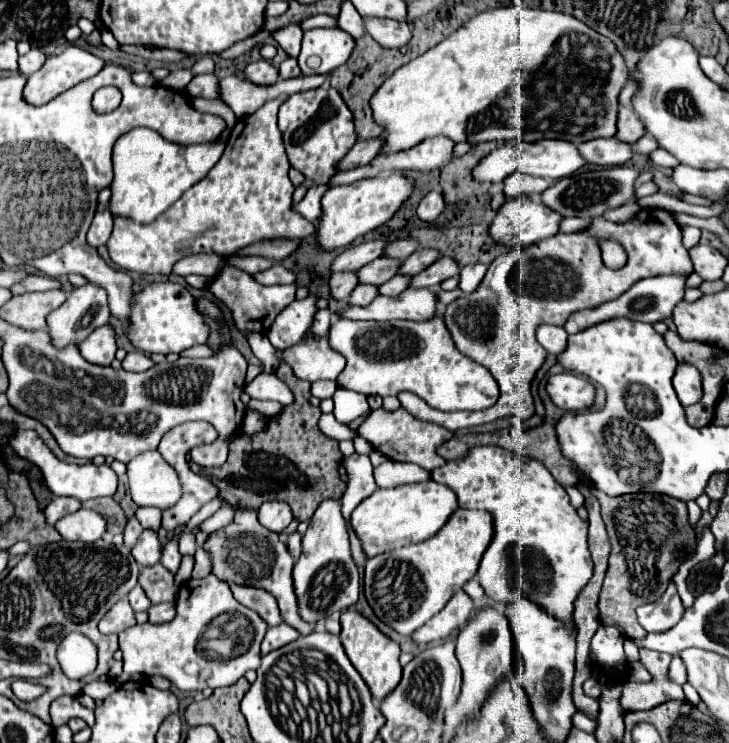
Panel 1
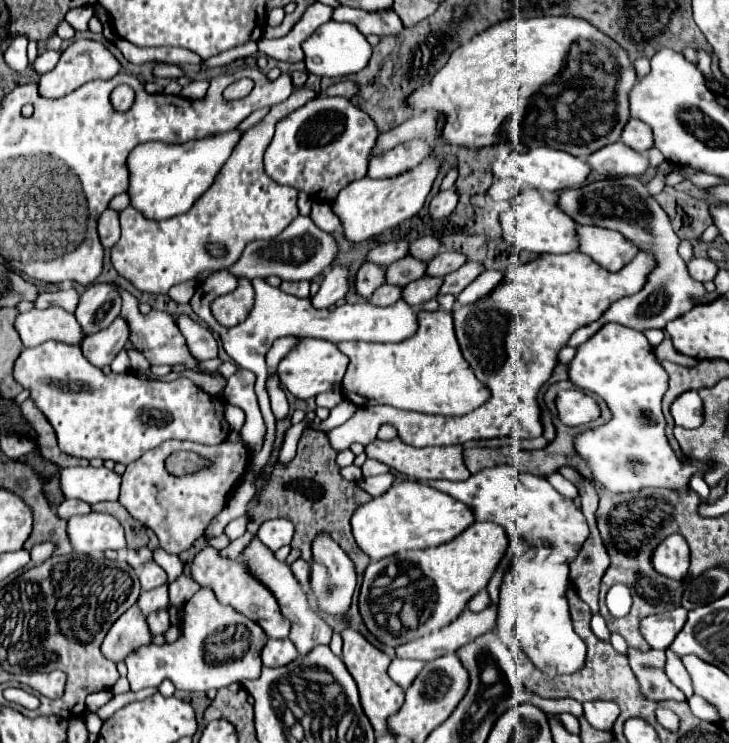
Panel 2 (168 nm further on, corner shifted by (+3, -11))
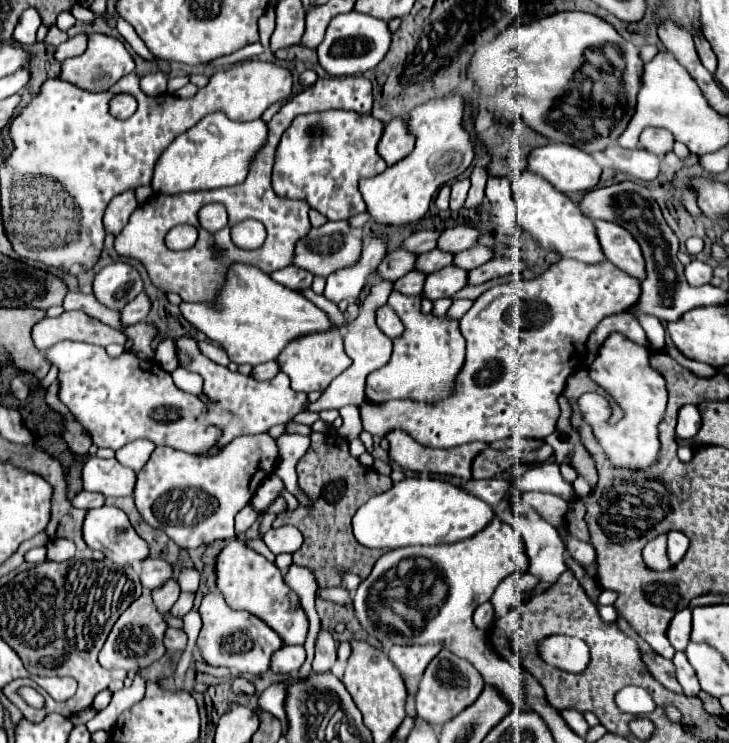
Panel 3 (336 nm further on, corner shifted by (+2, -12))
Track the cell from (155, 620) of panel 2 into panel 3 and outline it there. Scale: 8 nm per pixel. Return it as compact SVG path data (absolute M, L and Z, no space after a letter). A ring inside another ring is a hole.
M168 628L166 630L166 648L168 650L178 650L178 652L184 652L186 648L186 642L188 642L188 636L184 630L176 630L176 628Z

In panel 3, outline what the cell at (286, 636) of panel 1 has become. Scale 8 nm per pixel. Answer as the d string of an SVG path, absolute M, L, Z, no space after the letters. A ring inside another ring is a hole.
M284 646L272 656L272 672L276 674L296 674L306 660L304 646Z

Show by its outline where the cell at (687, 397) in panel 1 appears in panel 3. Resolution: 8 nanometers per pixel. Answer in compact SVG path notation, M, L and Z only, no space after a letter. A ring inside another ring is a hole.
M688 404L678 412L678 426L676 426L676 434L682 440L692 440L698 434L702 420L700 420L700 412L698 406Z

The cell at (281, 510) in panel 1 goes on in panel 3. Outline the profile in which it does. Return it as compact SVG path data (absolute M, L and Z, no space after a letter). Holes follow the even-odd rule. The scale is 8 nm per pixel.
M280 526L280 528L270 528L264 534L264 542L266 546L274 552L274 554L282 554L282 552L296 552L302 546L302 534L298 528L294 526Z

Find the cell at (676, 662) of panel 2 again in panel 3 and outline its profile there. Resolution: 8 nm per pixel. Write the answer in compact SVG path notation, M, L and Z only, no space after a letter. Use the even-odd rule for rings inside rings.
M676 652L676 656L674 656L672 662L676 664L676 678L678 678L678 682L682 684L684 694L686 694L686 696L698 696L700 684L698 684L696 672L694 672L694 668L690 666L686 654L684 654L684 652Z

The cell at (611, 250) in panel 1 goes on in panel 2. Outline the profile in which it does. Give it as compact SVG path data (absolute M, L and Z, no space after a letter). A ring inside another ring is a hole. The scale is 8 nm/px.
M577 227L579 251L595 259L607 271L619 271L633 259L637 253L637 245L629 241L625 235L617 231L609 231L603 227Z

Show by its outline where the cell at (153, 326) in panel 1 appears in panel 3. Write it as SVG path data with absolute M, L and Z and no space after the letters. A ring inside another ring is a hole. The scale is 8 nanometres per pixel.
M200 342L200 348L202 348L202 350L206 352L206 356L208 356L210 360L214 360L216 364L222 364L222 366L228 366L228 364L230 364L230 358L228 358L228 354L226 354L224 348L220 348L220 346L212 344L212 342Z

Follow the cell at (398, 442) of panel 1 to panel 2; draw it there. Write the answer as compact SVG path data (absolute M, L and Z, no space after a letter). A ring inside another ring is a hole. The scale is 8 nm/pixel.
M399 437L391 439L391 441L381 441L381 439L375 439L373 443L369 443L365 447L365 455L369 459L377 459L385 465L389 465L393 471L405 475L405 477L411 477L415 481L419 479L449 479L449 481L463 481L467 479L471 473L467 471L467 467L463 465L463 459L461 459L461 451L463 447L461 445L447 445L447 447L413 447L413 445L407 445L405 441L401 441Z

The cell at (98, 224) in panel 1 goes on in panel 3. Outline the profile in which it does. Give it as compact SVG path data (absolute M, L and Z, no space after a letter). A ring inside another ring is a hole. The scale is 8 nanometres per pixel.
M134 188L114 196L114 200L108 204L106 214L104 214L104 224L106 224L106 232L116 234L118 230L122 230L130 218L130 214L138 208L136 202L136 194Z

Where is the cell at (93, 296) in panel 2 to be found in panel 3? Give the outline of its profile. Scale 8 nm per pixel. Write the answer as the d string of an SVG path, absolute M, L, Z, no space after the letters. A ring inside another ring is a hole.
M122 260L104 266L94 278L94 296L114 310L122 310L142 290L142 276L132 264Z

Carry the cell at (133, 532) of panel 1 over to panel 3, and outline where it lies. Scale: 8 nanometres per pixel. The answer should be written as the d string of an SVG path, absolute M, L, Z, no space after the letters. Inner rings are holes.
M146 558L142 562L142 572L140 572L140 580L142 586L146 590L156 590L162 584L166 584L168 580L174 578L174 570L170 564L166 564L164 560L158 558Z

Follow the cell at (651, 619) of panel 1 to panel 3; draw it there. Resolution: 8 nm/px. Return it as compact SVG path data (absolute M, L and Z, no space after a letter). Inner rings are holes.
M684 608L672 618L668 628L668 640L676 650L686 650L690 632L692 632L692 610Z

